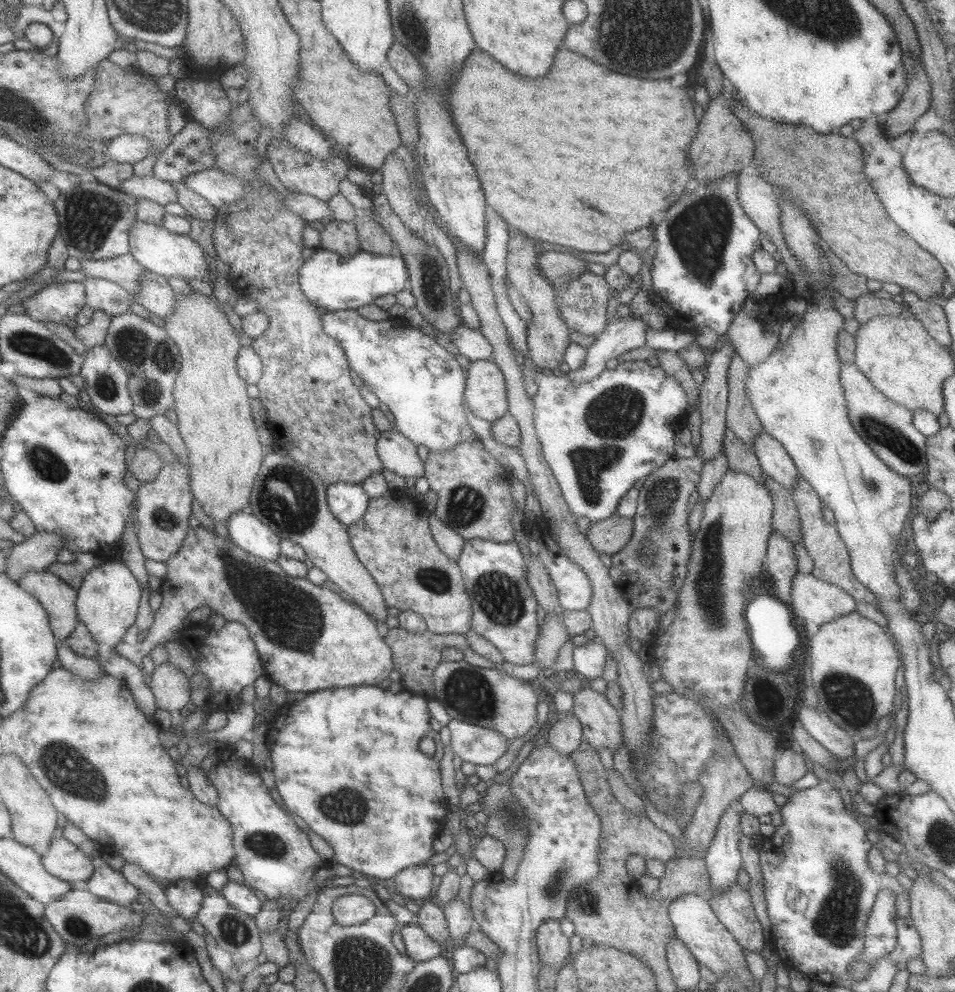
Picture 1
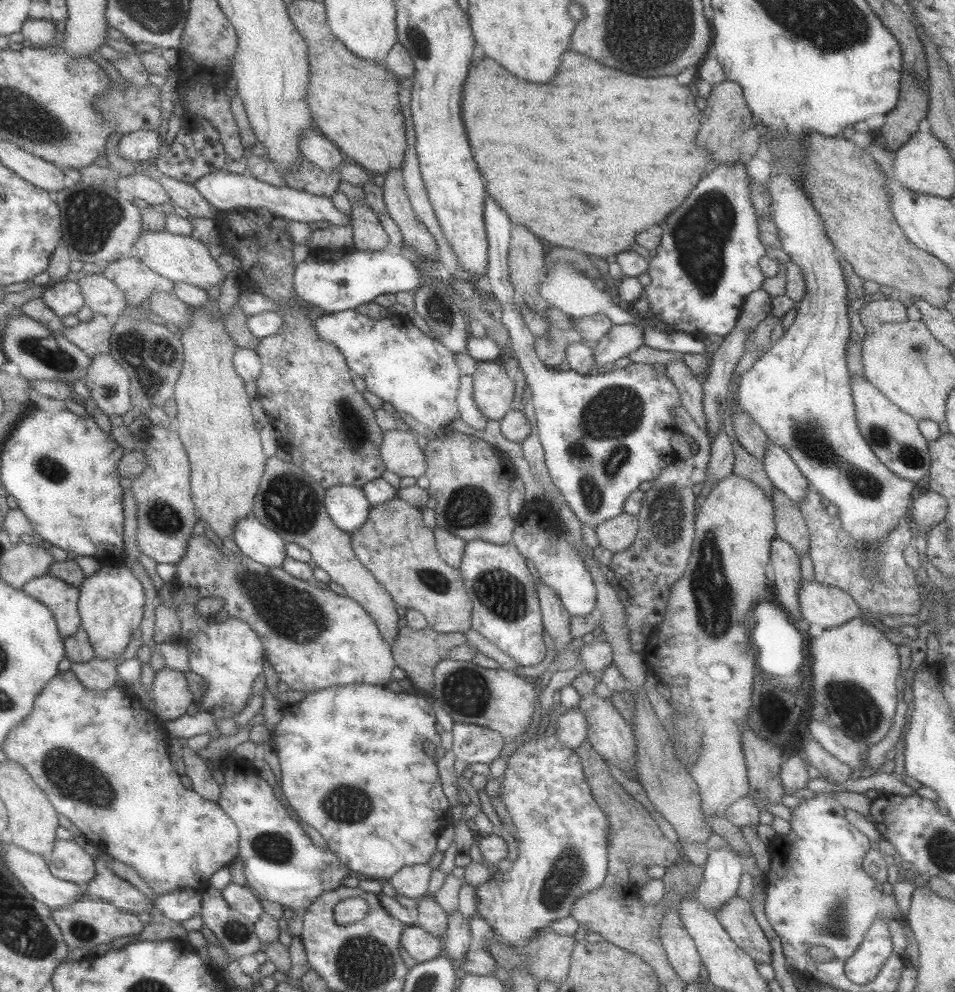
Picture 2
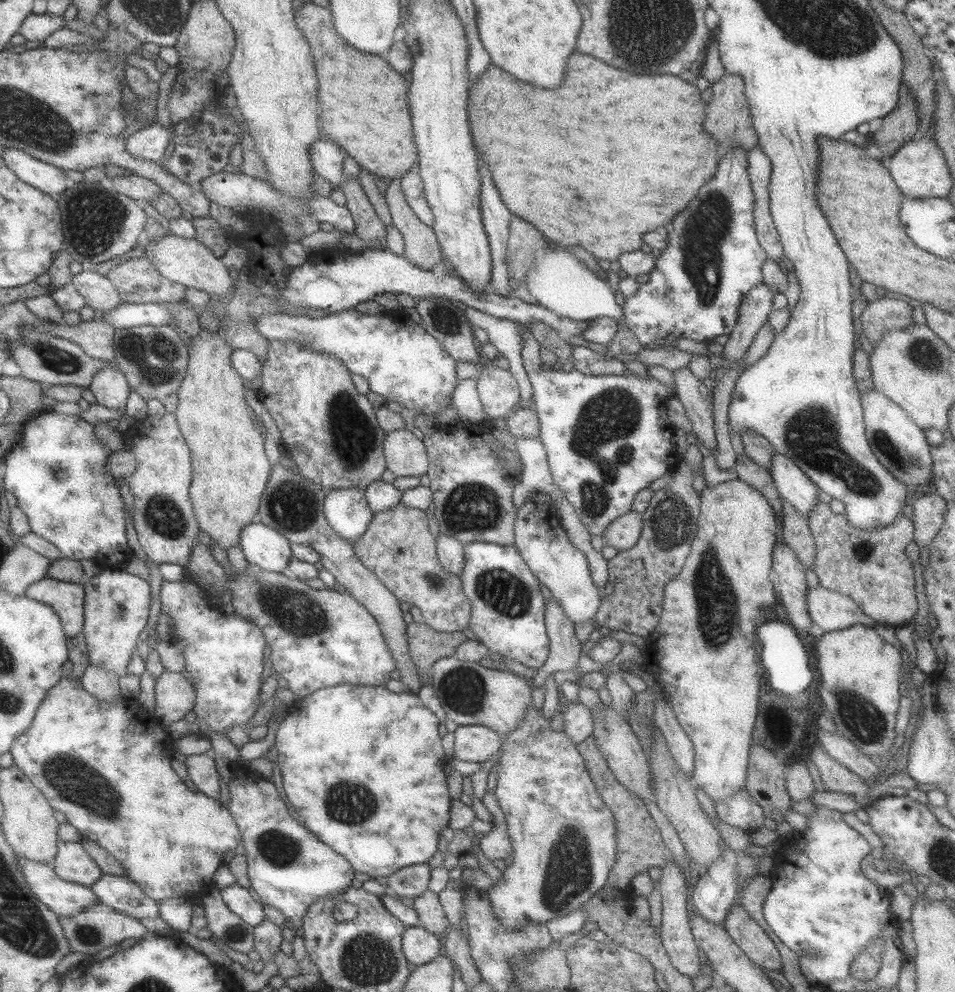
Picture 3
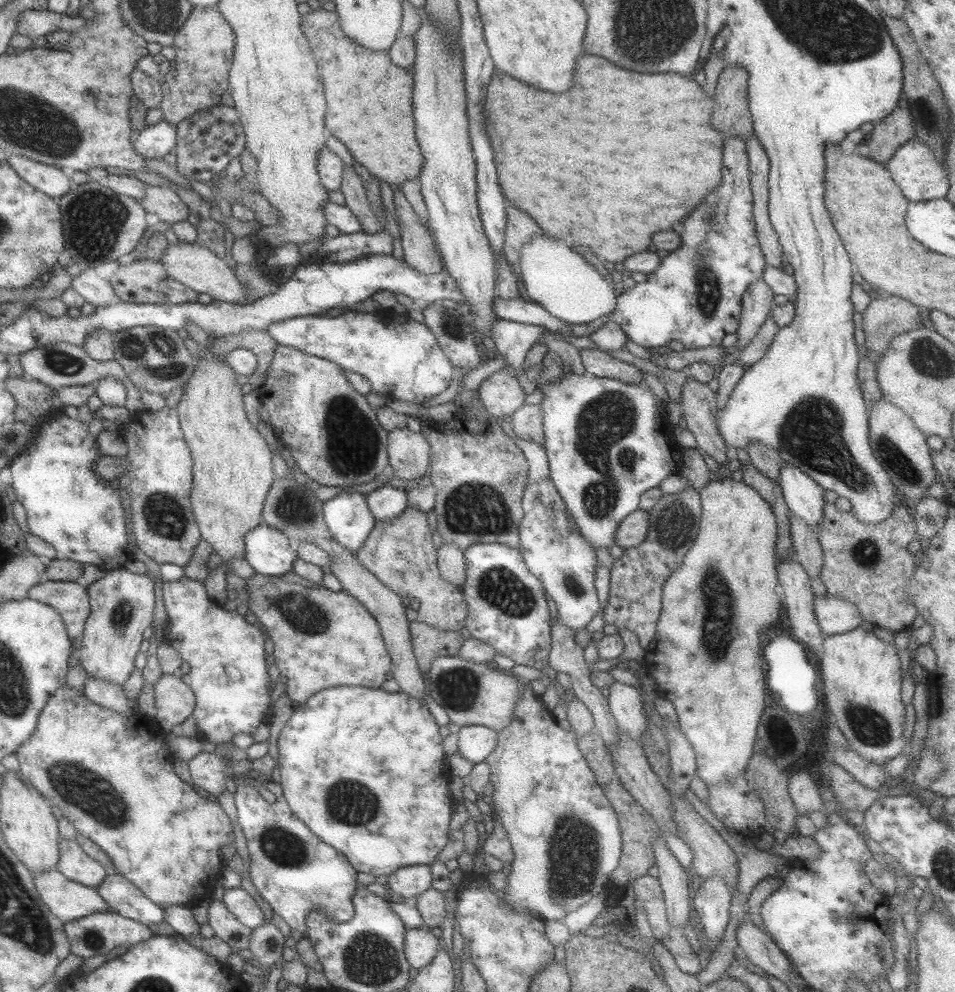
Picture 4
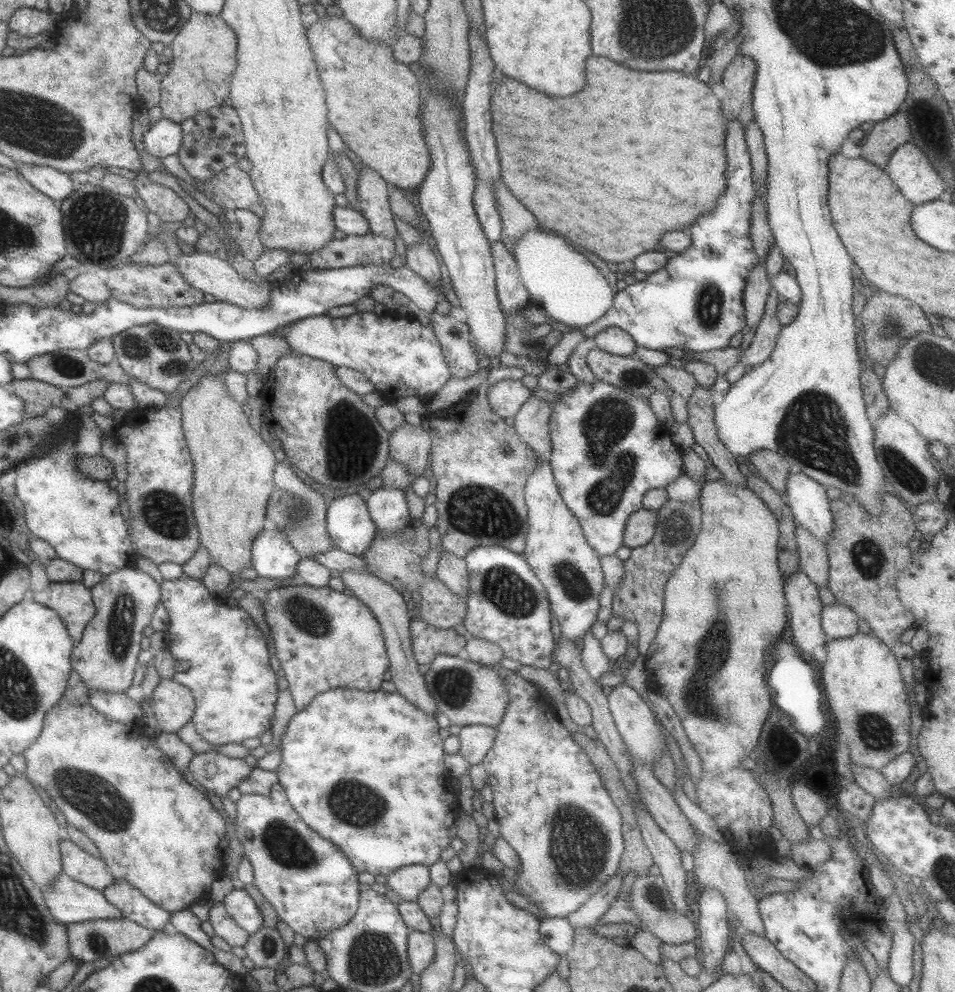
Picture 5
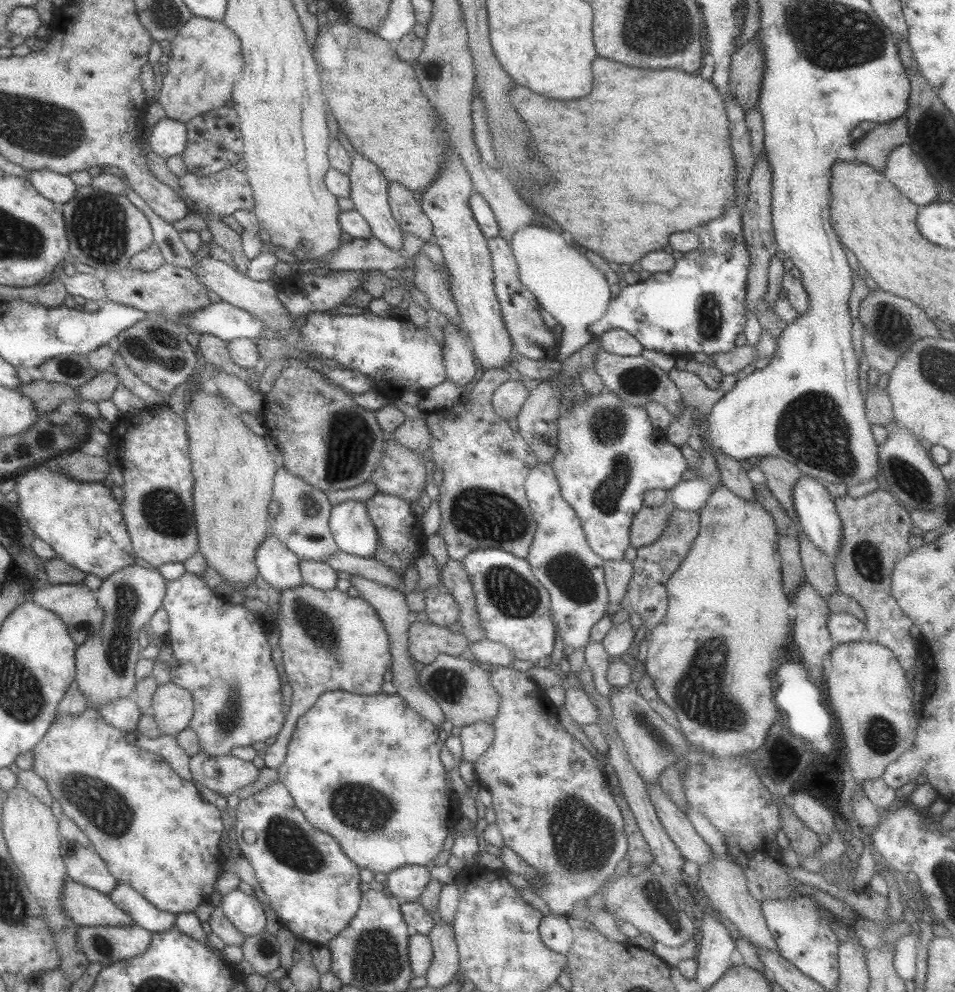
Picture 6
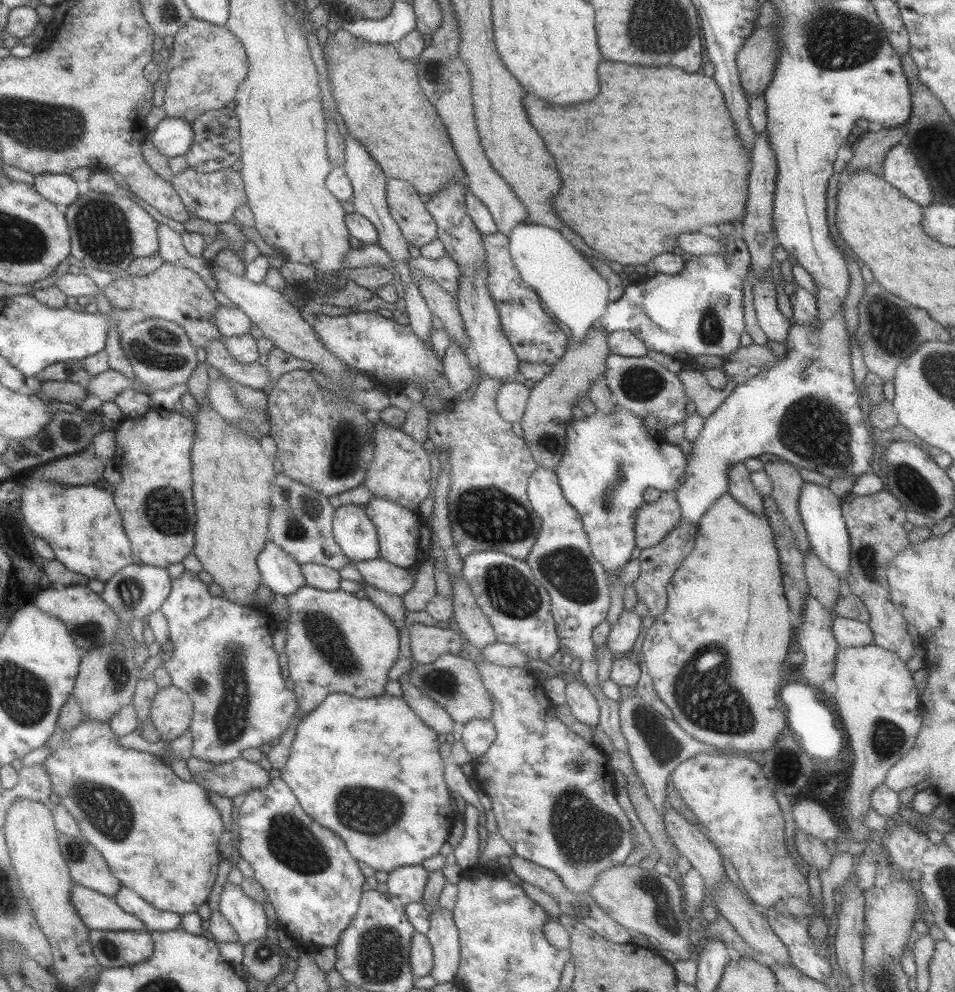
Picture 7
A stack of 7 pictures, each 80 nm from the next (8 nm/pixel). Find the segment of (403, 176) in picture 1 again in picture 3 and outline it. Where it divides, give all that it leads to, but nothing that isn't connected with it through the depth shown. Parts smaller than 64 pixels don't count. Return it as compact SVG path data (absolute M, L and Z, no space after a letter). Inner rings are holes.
M394 178L389 181L385 192L392 222L405 240L405 257L417 267L430 271L436 264L443 262L445 256L434 229L424 224L410 208L400 180Z

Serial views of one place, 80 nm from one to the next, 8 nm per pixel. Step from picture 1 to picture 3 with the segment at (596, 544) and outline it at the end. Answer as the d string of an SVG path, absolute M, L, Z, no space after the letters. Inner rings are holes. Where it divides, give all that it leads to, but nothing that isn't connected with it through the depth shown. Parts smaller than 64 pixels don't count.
M630 511L620 515L608 528L604 530L603 541L608 547L614 547L617 551L624 551L636 546L642 533L642 514Z

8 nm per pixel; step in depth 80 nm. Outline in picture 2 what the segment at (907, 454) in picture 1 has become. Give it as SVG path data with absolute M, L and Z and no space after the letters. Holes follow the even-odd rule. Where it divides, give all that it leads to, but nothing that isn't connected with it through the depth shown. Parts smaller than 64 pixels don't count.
M852 374L849 377L858 430L874 454L900 478L924 484L929 474L931 458L928 441L920 432L917 420L890 402L866 377Z

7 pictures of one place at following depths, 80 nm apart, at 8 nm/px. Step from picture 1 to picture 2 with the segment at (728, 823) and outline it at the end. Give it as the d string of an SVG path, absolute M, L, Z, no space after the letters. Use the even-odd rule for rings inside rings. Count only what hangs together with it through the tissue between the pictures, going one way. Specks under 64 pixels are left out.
M730 845L714 849L709 851L703 867L705 868L703 879L694 896L707 911L715 914L736 895L742 878L740 856Z

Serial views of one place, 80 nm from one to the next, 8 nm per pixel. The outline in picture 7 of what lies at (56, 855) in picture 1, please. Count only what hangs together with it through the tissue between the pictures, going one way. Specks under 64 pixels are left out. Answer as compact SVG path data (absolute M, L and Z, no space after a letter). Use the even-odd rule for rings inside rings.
M60 835L59 845L74 883L113 898L122 883L111 873L101 852L84 836L74 838Z

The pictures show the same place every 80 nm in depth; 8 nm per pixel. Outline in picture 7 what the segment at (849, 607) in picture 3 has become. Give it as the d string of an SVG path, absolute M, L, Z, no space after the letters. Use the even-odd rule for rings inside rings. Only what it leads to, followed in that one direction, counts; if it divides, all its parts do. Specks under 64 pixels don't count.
M836 616L833 619L833 633L840 648L856 648L874 644L869 623Z

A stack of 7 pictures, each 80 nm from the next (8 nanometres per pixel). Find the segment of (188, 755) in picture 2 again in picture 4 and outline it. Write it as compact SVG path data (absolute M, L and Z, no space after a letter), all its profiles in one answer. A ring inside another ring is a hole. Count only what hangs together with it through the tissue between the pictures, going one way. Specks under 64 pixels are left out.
M209 748L188 761L192 782L211 795L218 796L227 790L228 771L220 756Z

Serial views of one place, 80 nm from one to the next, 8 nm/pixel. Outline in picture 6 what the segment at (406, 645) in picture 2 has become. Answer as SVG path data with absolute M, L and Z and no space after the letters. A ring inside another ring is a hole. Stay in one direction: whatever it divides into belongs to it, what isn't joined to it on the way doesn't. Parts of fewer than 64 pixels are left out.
M413 619L409 628L408 648L413 661L430 665L440 654L462 656L471 642L463 633L454 633L448 627Z

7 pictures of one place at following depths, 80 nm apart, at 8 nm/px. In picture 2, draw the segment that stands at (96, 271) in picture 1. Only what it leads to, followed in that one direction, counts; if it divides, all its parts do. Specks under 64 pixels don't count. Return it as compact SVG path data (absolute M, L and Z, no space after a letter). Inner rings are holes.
M133 253L109 261L100 273L123 290L130 307L144 304L154 291L174 293L174 281L155 273Z

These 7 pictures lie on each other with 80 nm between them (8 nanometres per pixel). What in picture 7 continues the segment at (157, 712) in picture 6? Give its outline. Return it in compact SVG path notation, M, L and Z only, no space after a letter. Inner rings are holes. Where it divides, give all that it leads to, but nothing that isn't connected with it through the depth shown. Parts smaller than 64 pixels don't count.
M177 686L159 688L152 701L150 721L164 740L173 741L188 732L193 719L193 700Z

